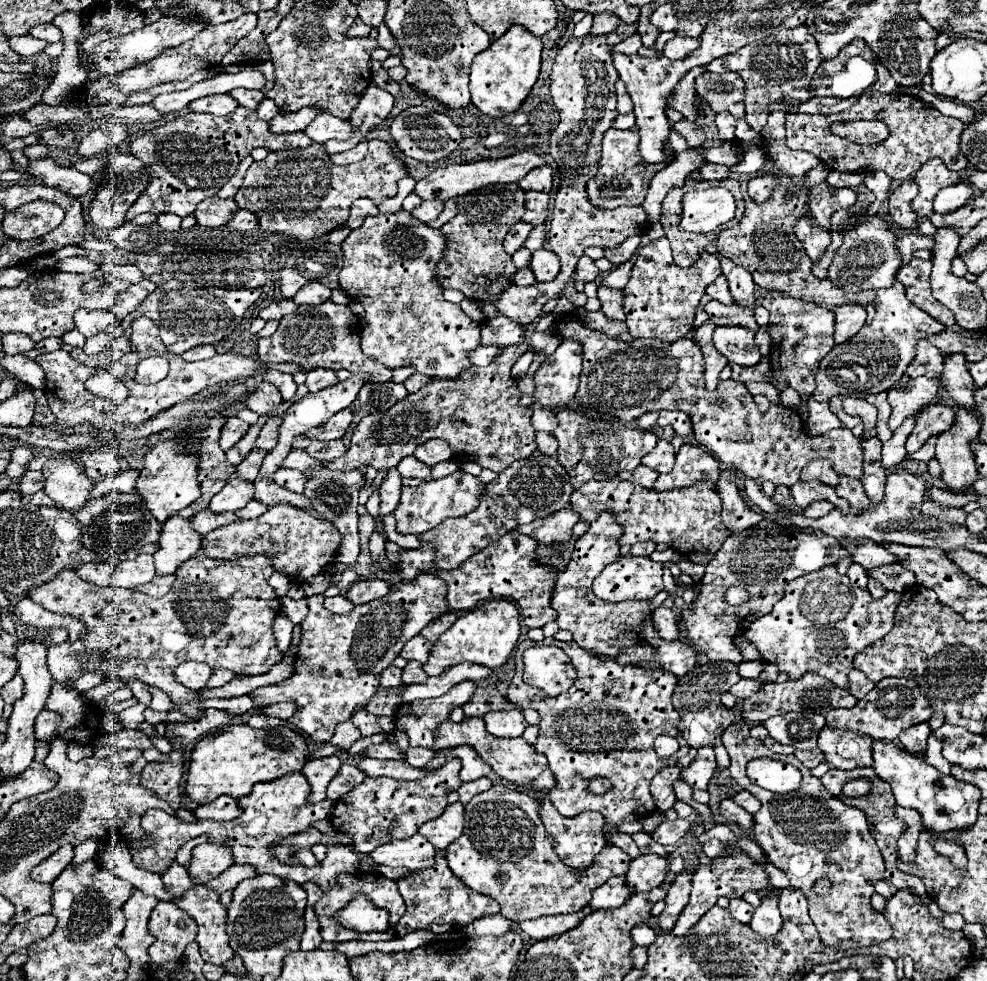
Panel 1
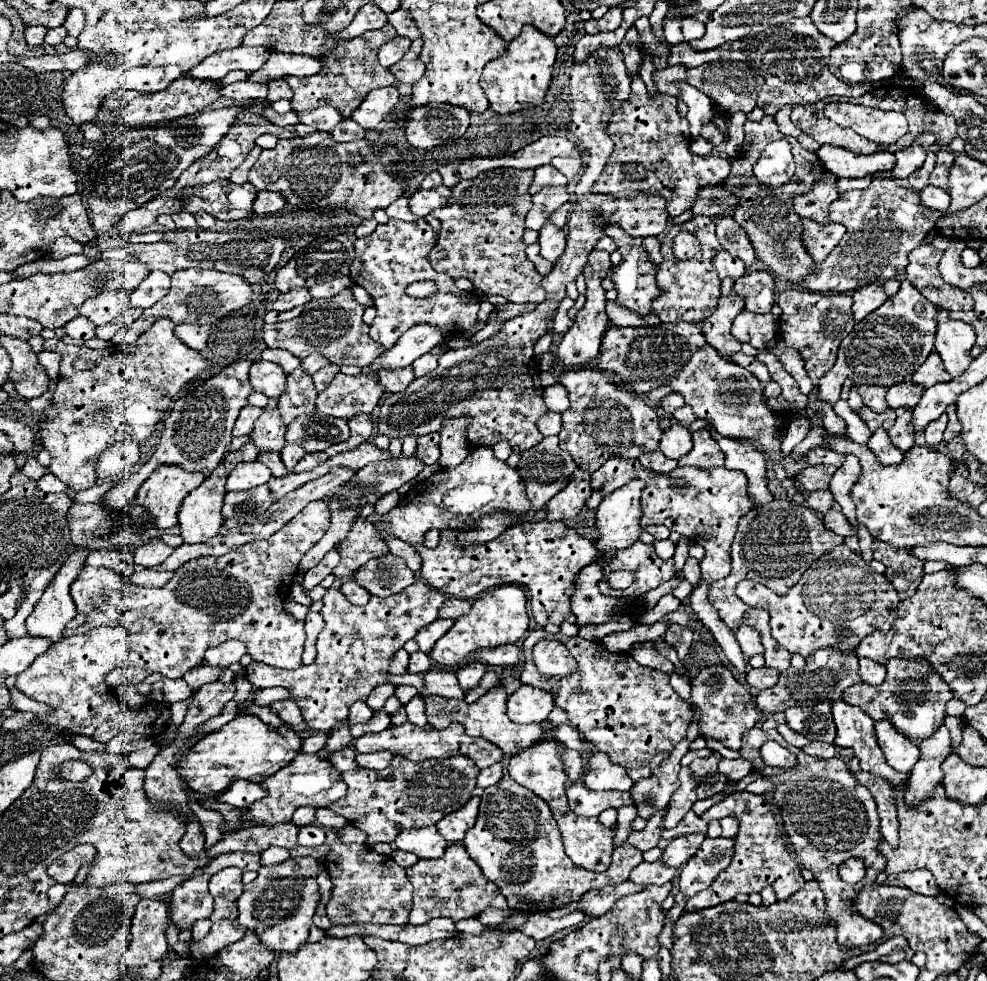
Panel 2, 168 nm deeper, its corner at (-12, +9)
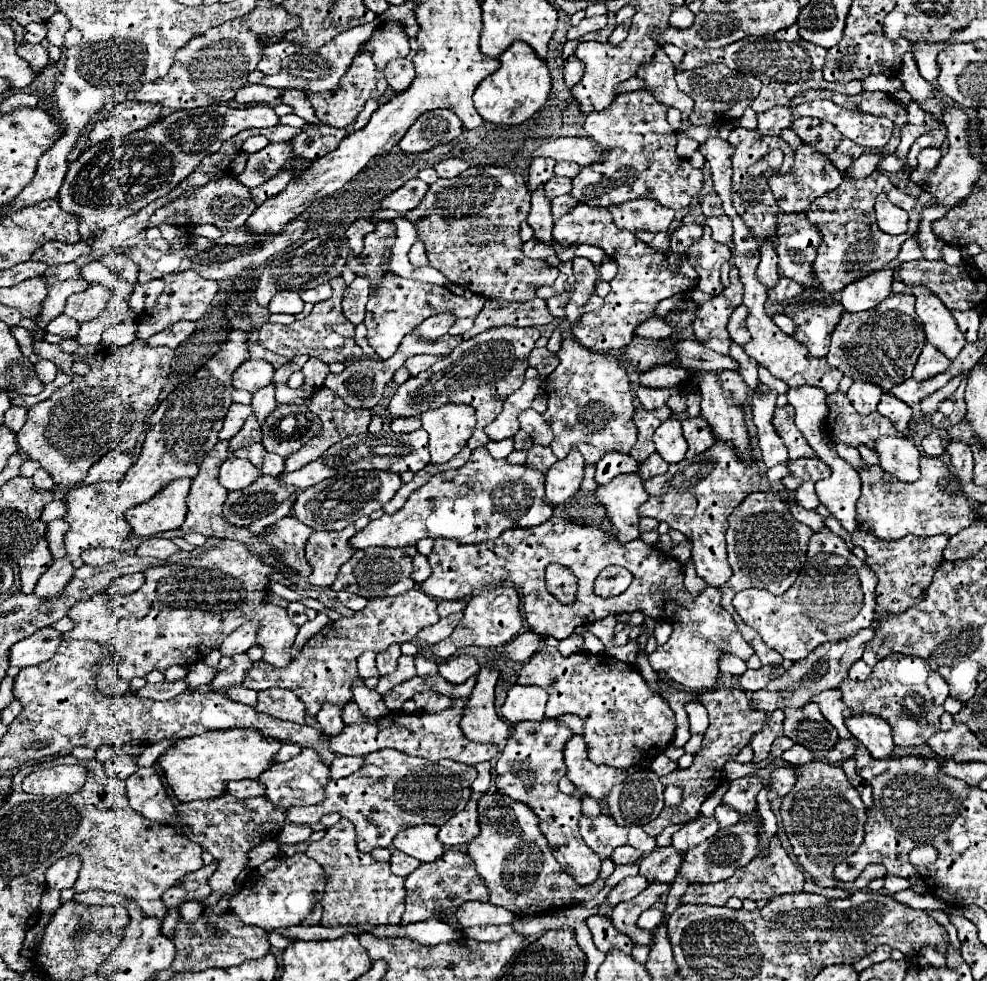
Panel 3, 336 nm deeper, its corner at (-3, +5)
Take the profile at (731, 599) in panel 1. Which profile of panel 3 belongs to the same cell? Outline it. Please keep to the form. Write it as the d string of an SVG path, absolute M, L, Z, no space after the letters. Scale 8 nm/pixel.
M826 527L812 535L806 565L784 595L778 597L762 589L744 589L736 593L732 605L742 621L756 629L770 649L778 651L784 659L798 661L826 641L840 641L862 627L870 627L876 607L874 589L876 575Z

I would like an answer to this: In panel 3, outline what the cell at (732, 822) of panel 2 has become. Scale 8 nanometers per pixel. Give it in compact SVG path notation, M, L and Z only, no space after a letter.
M718 805L716 807L716 815L714 817L716 817L720 829L726 829L730 825L736 825L738 819L740 819L740 815L732 807L724 807L724 805Z

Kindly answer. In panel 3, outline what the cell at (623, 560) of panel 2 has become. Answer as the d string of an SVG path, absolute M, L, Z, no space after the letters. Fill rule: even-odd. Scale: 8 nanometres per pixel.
M578 491L578 495L570 499L570 503L564 503L564 507L556 509L556 515L560 517L552 517L532 529L508 529L498 539L488 543L464 545L448 539L436 539L434 549L428 555L432 575L420 583L422 591L438 601L450 601L464 599L486 587L516 587L522 593L524 615L530 629L538 635L552 635L556 639L566 639L576 627L594 623L608 613L632 613L640 609L644 611L644 615L656 617L658 621L674 619L678 621L678 625L674 625L670 639L652 655L648 655L652 669L664 673L668 679L686 689L712 689L720 673L720 653L732 653L742 661L746 661L754 653L740 635L732 615L720 605L720 591L714 587L706 587L704 593L694 599L684 591L684 567L676 559L660 553L656 547L646 545L640 539L628 545L616 543L616 537L612 537L612 533L604 533L608 527L608 519L602 505L596 501L596 497L592 497L592 493ZM552 563L568 567L578 579L578 591L574 595L576 599L570 605L556 601L556 597L546 591L544 575L546 567ZM608 565L626 567L634 575L634 579L628 591L610 599L602 599L594 595L592 583Z

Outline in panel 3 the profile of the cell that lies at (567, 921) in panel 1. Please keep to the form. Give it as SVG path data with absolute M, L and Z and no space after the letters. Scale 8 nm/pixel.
M636 875L636 877L626 877L626 879L622 879L622 881L608 893L606 899L608 899L608 903L614 907L614 905L618 905L618 903L622 903L622 901L630 901L630 899L636 897L640 891L644 891L650 883L652 883L650 879L640 877L640 875Z

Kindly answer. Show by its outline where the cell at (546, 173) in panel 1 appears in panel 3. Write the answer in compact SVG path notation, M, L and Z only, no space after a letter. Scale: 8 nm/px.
M560 161L560 163L556 163L556 167L554 167L554 175L564 175L564 177L570 177L570 179L576 177L578 171L580 171L580 165L568 163L568 161Z

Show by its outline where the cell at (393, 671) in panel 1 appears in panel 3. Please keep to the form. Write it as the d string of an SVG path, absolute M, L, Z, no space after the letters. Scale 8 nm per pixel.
M392 645L386 651L382 651L376 657L376 667L378 667L380 675L390 675L396 669L398 659L400 659L400 645Z

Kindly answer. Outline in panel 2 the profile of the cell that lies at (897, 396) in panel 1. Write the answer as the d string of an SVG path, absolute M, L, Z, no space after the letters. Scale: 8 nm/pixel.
M933 351L933 353L927 357L927 361L925 361L925 363L915 371L915 375L913 375L913 383L923 385L925 389L931 387L931 385L937 385L937 383L941 383L941 381L949 381L949 379L951 379L951 375L945 371L945 367L943 367L941 357L937 355L937 351Z

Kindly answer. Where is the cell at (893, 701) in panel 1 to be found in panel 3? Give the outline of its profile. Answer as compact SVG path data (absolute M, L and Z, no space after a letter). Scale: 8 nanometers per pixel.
M892 653L878 661L866 681L856 683L844 679L838 689L852 713L872 713L886 719L892 725L896 745L924 745L940 729L942 705L948 697L948 683L924 659L900 653Z

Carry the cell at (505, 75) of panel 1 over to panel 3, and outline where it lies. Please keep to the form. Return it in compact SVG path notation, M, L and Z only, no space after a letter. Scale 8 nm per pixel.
M524 41L512 43L500 55L500 67L492 75L488 75L474 91L476 111L484 121L496 125L518 125L530 119L544 103L550 93L550 71L544 59L536 55Z

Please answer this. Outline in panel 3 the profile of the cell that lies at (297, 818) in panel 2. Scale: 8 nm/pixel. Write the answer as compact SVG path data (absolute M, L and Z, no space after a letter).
M380 749L372 755L364 757L366 765L362 771L348 775L344 779L330 781L326 785L326 797L322 803L312 807L290 807L286 811L286 821L296 825L312 825L318 823L322 815L326 813L338 813L344 819L350 819L350 823L356 827L356 841L358 849L362 853L370 853L374 847L390 847L394 835L402 829L416 827L416 825L444 825L450 817L454 817L458 811L462 811L470 799L470 785L476 779L476 769L468 767L464 763L456 763L450 759L440 761L428 761L420 757L408 757L400 751L392 749Z

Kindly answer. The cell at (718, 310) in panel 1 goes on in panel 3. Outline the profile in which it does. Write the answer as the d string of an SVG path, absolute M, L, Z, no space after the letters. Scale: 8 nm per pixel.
M770 241L760 245L760 265L756 269L756 277L760 279L762 285L766 285L766 289L776 285L778 279L780 279L780 273L778 273L778 255L776 255L774 245Z

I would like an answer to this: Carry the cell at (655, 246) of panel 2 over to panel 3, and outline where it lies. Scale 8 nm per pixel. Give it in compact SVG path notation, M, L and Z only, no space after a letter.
M640 233L636 237L644 243L648 243L656 251L666 251L670 247L668 245L668 233Z

